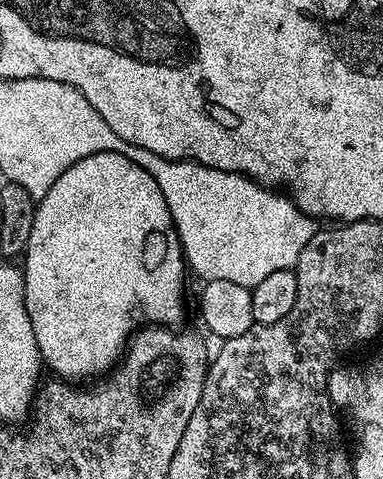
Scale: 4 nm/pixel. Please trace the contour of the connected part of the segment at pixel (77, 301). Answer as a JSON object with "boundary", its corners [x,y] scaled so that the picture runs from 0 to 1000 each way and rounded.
{"boundary":[[[303,317],[232,322],[232,330],[211,330],[211,338],[180,347],[180,355],[170,355],[170,363],[159,363],[159,372],[149,372],[149,380],[128,388],[128,405],[99,411],[86,472],[76,486],[65,532],[55,543],[55,557],[65,597],[65,647],[76,656],[76,672],[86,672],[86,706],[97,706],[104,754],[120,766],[125,760],[144,775],[136,779],[167,793],[227,797],[287,777],[311,758],[347,695],[366,685],[475,678],[478,591],[486,589],[488,576],[493,578],[493,562],[488,545],[478,539],[467,491],[441,447],[431,405],[420,405],[420,388],[399,380],[399,363],[368,355],[368,347],[326,330],[326,322]]]}

